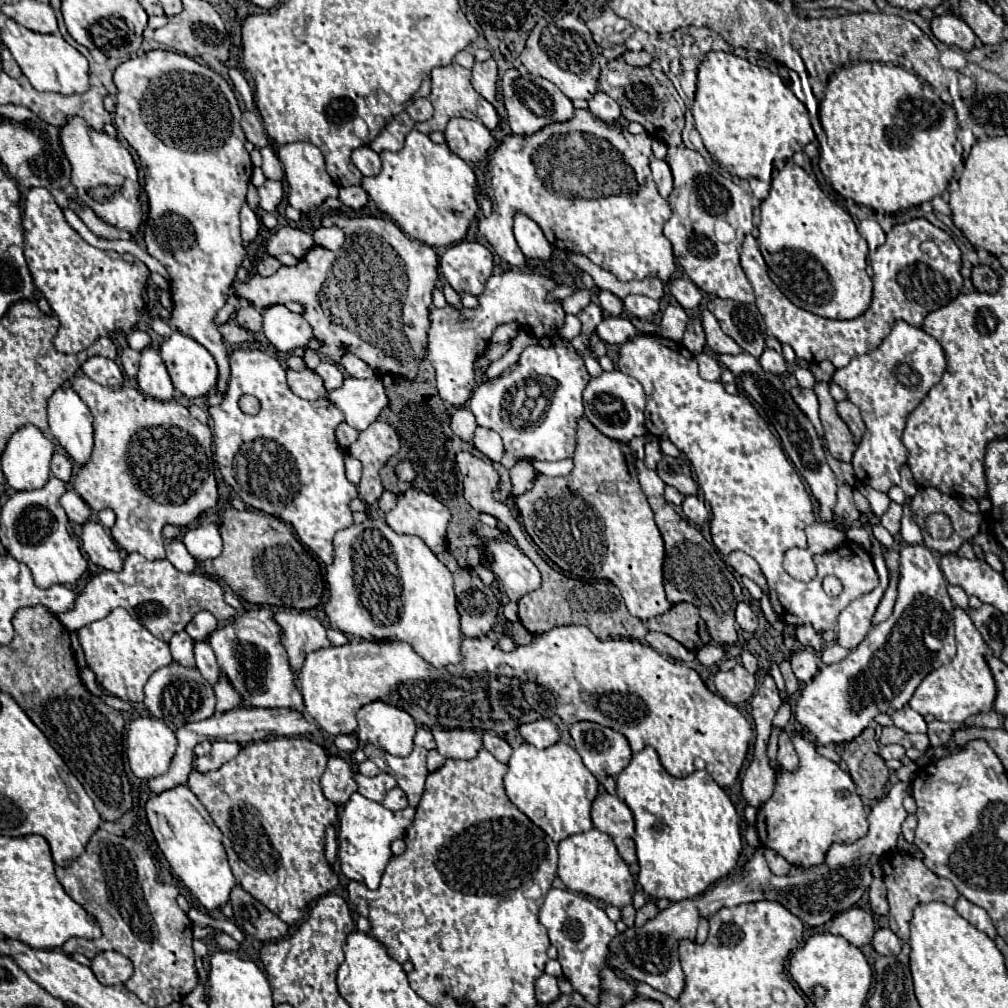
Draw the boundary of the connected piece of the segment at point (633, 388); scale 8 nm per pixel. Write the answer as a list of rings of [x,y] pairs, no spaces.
[[[621,370],[603,372],[601,376],[591,378],[583,390],[583,406],[585,406],[585,418],[599,432],[603,432],[613,440],[629,442],[647,432],[645,418],[643,418],[643,410],[645,410],[643,386],[635,378],[623,374]]]

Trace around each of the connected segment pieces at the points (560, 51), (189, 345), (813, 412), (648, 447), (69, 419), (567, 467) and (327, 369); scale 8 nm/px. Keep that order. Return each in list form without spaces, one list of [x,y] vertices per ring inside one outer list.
[[[571,14],[563,16],[561,20],[541,18],[527,38],[525,50],[521,52],[521,62],[531,74],[553,82],[567,98],[589,100],[599,90],[597,78],[601,72],[593,50],[595,50],[595,42],[583,20]]]
[[[181,332],[161,344],[161,358],[175,388],[187,398],[203,396],[217,384],[217,364],[209,350]]]
[[[791,388],[791,394],[793,394],[793,400],[801,406],[801,410],[809,416],[809,420],[815,424],[817,432],[823,434],[823,428],[821,428],[821,422],[819,422],[819,404],[817,404],[817,396],[811,388]]]
[[[649,434],[649,440],[645,442],[645,464],[647,464],[651,470],[655,470],[655,466],[657,466],[659,460],[661,460],[659,438],[655,438],[655,436]]]
[[[61,386],[49,398],[49,430],[77,462],[85,464],[93,450],[93,416],[71,386]]]
[[[529,458],[531,466],[545,474],[545,476],[565,476],[573,470],[573,462],[571,460],[563,460],[563,462],[541,462],[541,460],[535,460],[535,458]]]
[[[323,360],[323,362],[315,368],[315,372],[323,378],[327,390],[335,390],[335,388],[339,388],[341,382],[343,382],[343,374],[341,374],[341,370],[339,370],[335,364],[327,362],[327,360]]]

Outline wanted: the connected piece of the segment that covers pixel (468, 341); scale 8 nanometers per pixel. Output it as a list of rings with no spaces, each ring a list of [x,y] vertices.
[[[507,270],[501,274],[493,274],[487,280],[487,286],[483,294],[479,296],[479,308],[463,312],[457,312],[453,306],[445,308],[433,308],[431,310],[431,330],[429,330],[429,346],[427,346],[427,360],[435,368],[435,380],[437,380],[437,392],[441,400],[447,404],[459,408],[465,406],[471,398],[473,386],[475,386],[475,370],[473,362],[483,354],[483,350],[489,344],[491,334],[497,326],[517,320],[523,330],[537,338],[555,338],[559,330],[563,328],[565,312],[561,308],[561,302],[547,302],[545,296],[549,290],[553,290],[557,284],[549,278],[535,274],[535,272],[523,272],[523,270]]]

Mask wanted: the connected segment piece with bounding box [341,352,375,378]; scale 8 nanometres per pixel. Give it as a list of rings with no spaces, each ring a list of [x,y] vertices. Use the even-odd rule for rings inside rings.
[[[347,352],[347,354],[341,356],[341,364],[343,364],[343,368],[345,368],[353,378],[369,378],[369,376],[375,374],[363,360],[359,360],[359,358],[357,358],[355,354],[351,354],[351,352]]]

